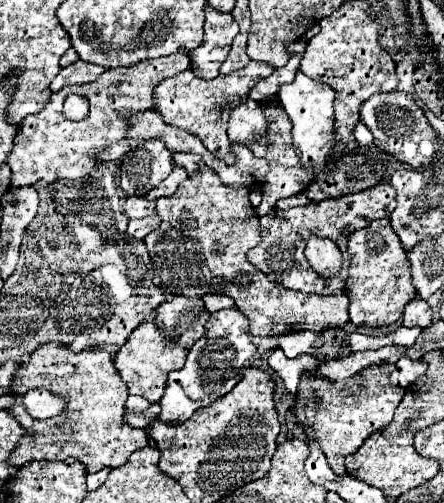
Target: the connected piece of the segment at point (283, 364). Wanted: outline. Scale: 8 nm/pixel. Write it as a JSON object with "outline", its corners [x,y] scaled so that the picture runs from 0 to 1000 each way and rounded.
{"outline":[[[628,692],[606,704],[606,728],[637,751],[646,775],[669,783],[669,767],[687,744],[705,744],[709,712],[696,704],[673,704],[669,712],[646,712]]]}

